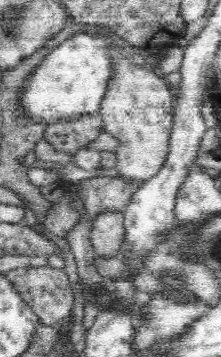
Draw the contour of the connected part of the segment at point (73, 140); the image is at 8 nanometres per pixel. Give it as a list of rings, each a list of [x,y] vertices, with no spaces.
[[[95,113],[86,114],[73,121],[49,124],[43,135],[57,151],[75,153],[87,143],[95,141],[103,132],[104,121],[98,113]]]

